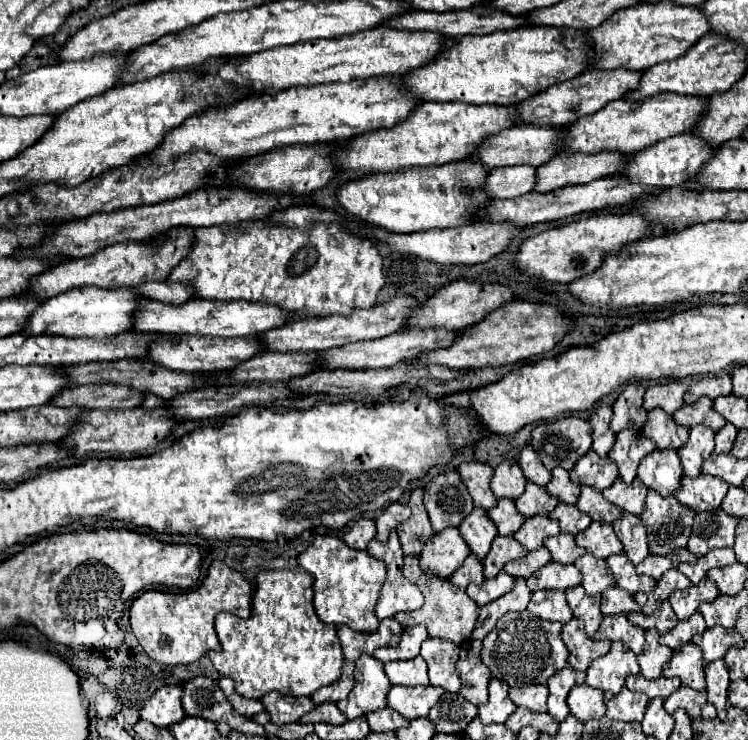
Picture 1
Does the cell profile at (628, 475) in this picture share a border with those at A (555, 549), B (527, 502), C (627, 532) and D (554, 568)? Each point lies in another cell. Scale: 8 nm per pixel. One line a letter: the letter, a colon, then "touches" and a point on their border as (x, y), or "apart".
A: apart
B: apart
C: apart
D: apart

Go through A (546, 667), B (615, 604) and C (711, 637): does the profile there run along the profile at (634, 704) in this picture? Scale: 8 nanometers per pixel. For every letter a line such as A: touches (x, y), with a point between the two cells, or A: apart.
A: apart
B: apart
C: apart

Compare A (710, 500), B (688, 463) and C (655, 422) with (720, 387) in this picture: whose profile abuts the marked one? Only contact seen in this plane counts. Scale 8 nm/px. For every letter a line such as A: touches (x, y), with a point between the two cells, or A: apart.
A: apart
B: apart
C: apart

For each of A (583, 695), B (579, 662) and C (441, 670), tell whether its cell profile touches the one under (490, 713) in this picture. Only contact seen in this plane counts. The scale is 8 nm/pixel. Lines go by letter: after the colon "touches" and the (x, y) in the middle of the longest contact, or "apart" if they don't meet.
A: apart
B: apart
C: apart

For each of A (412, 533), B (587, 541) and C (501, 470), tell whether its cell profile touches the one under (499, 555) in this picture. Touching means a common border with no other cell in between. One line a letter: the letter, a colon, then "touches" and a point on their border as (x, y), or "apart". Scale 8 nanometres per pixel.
A: apart
B: apart
C: apart

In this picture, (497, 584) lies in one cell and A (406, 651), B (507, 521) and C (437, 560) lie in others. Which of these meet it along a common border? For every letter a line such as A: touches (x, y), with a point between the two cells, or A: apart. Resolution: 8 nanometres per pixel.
A: apart
B: apart
C: apart

